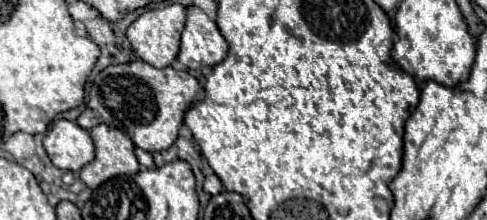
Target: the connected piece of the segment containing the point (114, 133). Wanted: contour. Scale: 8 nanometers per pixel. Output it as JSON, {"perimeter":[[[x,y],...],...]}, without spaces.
{"perimeter":[[[96,125],[88,133],[96,147],[96,159],[80,171],[80,179],[86,187],[96,189],[116,175],[138,173],[140,163],[134,155],[134,143],[124,131],[108,125]]]}

